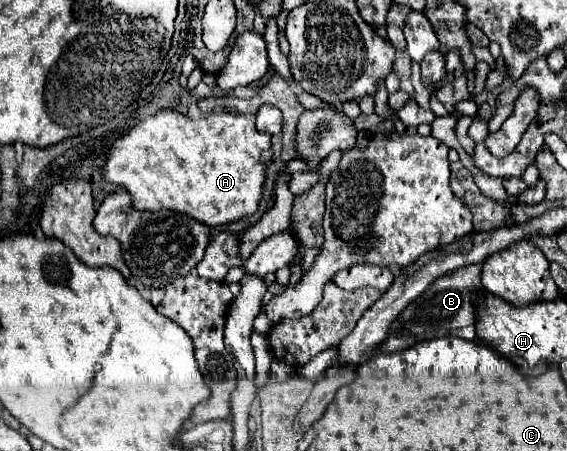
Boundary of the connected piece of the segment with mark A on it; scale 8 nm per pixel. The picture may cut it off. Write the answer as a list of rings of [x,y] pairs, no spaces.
[[[162,109],[112,143],[108,163],[102,165],[102,177],[124,187],[138,211],[158,211],[158,207],[166,207],[170,211],[186,213],[210,227],[220,227],[258,211],[258,201],[262,199],[264,165],[270,159],[270,135],[256,131],[252,113],[232,115],[228,111],[214,111],[206,117],[190,119],[176,109]]]

